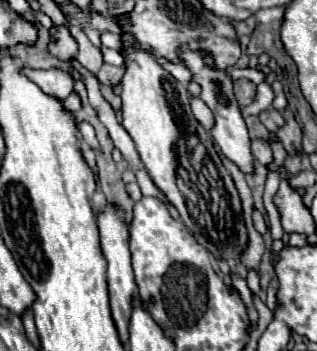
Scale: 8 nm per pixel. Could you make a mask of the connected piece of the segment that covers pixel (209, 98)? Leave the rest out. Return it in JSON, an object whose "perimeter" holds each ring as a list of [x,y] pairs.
{"perimeter":[[[181,51],[181,59],[183,59],[183,65],[193,73],[193,81],[197,81],[201,85],[201,99],[209,105],[209,109],[215,115],[215,127],[211,129],[213,141],[219,145],[223,155],[227,159],[231,159],[243,173],[255,173],[255,159],[253,159],[251,149],[249,149],[251,139],[249,139],[245,121],[241,117],[241,109],[237,105],[237,99],[233,95],[233,81],[229,79],[229,75],[225,71],[219,71],[211,65],[209,55],[203,57],[201,53]]]}

